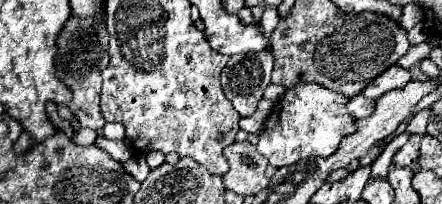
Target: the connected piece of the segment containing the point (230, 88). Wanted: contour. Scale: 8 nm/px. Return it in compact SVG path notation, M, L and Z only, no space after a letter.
M268 51L238 53L228 59L222 71L222 89L240 117L254 115L264 89L270 85L272 61Z

